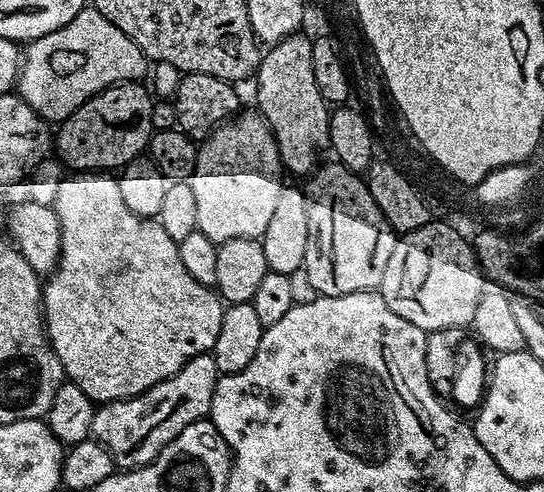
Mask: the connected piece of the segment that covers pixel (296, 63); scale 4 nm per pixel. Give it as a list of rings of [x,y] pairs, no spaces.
[[[297,34],[271,45],[263,53],[260,66],[254,73],[255,80],[255,107],[276,139],[281,165],[296,176],[307,177],[321,163],[320,155],[324,148],[326,152],[329,147],[330,105],[322,98],[322,94],[318,94],[318,86],[314,82],[312,40],[304,37],[304,34]]]

